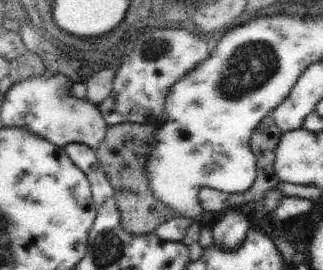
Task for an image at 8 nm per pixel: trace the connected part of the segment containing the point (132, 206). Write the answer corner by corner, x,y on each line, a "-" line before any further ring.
114,124
114,126
108,126
102,144
96,148
98,166
104,170
104,174
108,176
114,188
114,200
120,210
122,228
134,236
152,234
160,224
178,216
172,206
156,198
150,186
150,178
146,174
144,164
148,162
148,152
156,140
154,132
158,132
156,124

